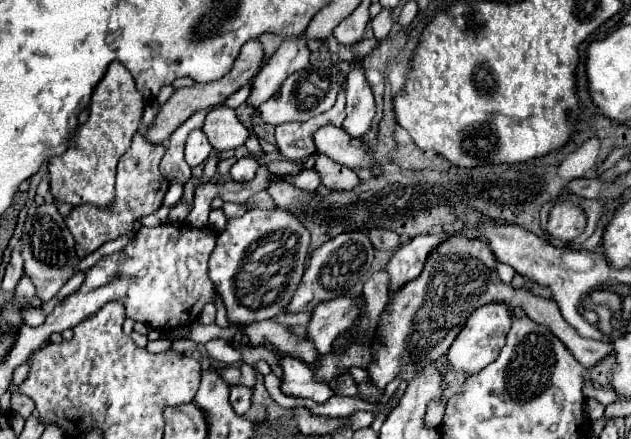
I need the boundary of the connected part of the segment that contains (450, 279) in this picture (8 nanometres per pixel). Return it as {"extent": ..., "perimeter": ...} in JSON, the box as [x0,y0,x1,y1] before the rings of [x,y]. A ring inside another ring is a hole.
{"extent":[367,236,613,392],"perimeter":[[[453,236],[435,248],[435,252],[425,262],[423,272],[415,280],[407,282],[405,288],[399,288],[395,294],[391,294],[385,306],[377,328],[377,340],[373,344],[371,364],[367,366],[371,384],[385,392],[385,386],[393,380],[411,382],[429,360],[433,362],[445,356],[467,318],[477,308],[491,302],[501,302],[509,308],[523,308],[531,320],[547,326],[587,368],[593,368],[603,358],[613,354],[613,344],[579,336],[577,330],[563,320],[557,302],[535,296],[525,288],[515,290],[509,284],[503,284],[497,276],[495,262],[497,260],[491,248],[479,238],[471,240],[467,236]]]}

